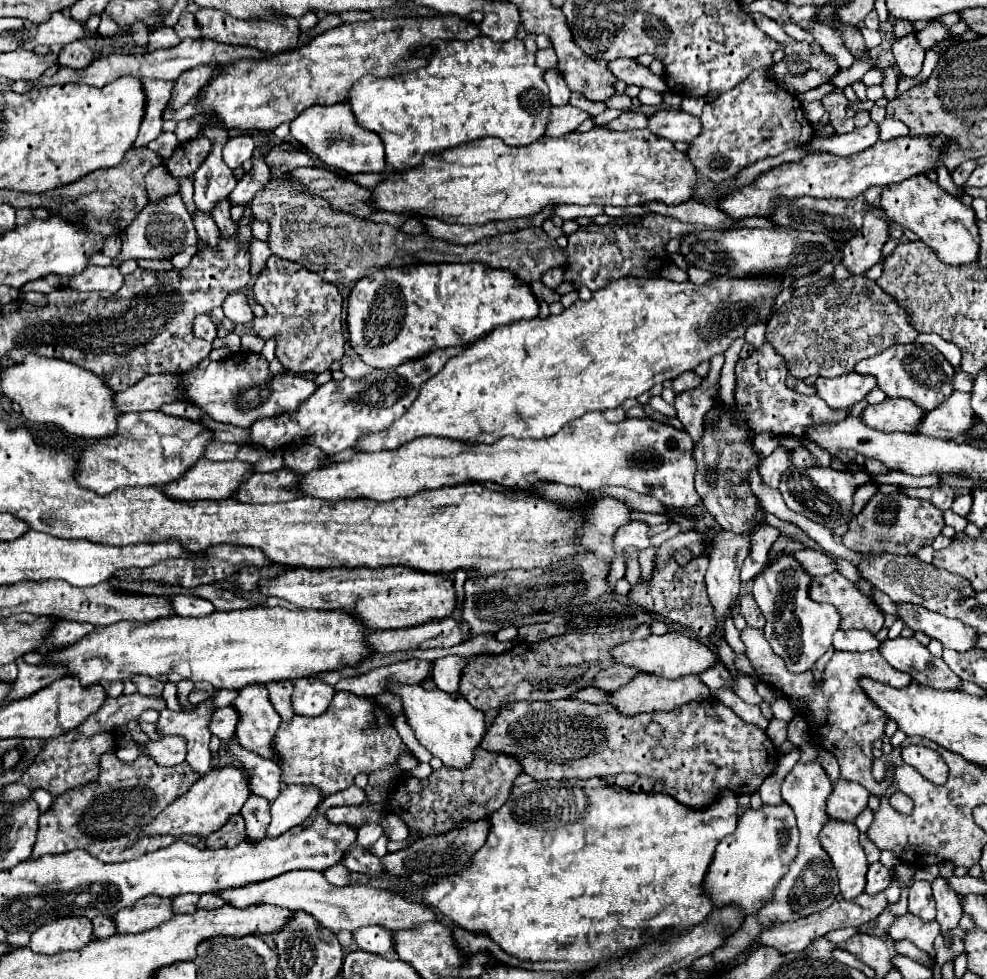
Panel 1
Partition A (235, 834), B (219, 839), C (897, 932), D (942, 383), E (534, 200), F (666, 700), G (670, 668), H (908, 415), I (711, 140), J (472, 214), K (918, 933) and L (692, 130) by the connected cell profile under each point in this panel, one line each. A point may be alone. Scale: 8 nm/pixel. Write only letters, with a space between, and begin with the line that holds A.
A B
C K
D
E J
F
G
H
I
L

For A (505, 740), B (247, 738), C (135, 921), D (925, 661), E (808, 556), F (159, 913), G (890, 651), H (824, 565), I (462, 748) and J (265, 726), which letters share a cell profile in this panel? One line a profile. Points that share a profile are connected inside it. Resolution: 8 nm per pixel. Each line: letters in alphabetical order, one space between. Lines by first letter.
A
B J
C F
D G
E H
I

